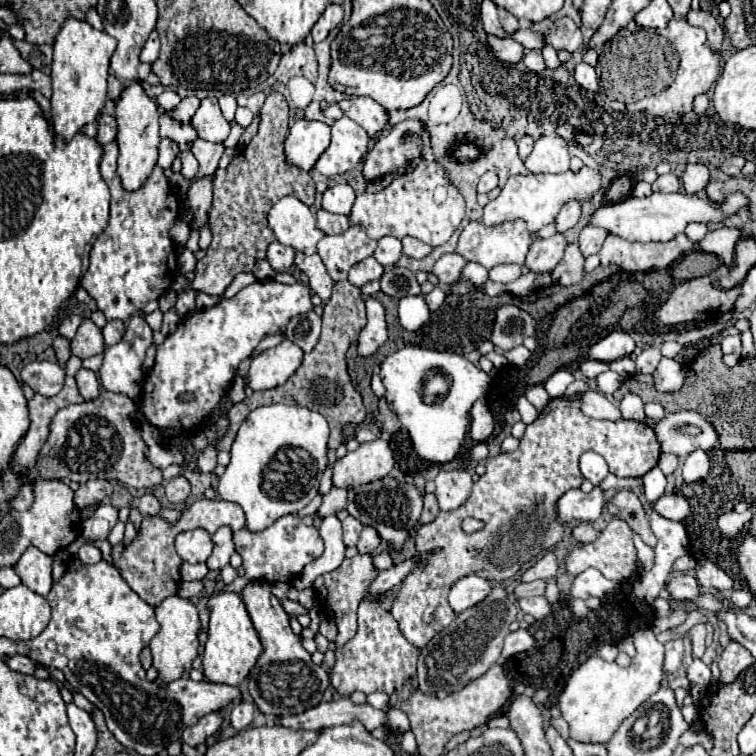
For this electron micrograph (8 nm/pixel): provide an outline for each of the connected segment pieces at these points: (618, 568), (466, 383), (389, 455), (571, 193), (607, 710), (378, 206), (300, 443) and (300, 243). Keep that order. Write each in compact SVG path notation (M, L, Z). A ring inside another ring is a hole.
M612 519L594 543L582 545L580 549L576 547L566 559L566 571L572 573L572 575L578 575L588 567L596 567L598 571L604 573L606 579L612 579L612 581L618 581L618 583L628 579L634 573L634 569L636 569L636 549L634 549L634 543L632 543L632 529L624 519Z
M406 345L398 349L396 353L388 355L384 363L380 365L380 377L386 387L386 401L388 407L398 415L400 423L408 429L414 451L430 463L450 463L458 451L460 445L464 443L466 431L470 427L470 409L478 397L486 397L488 389L492 385L492 379L488 373L478 369L474 363L470 363L466 357L456 355L456 353L440 353L432 349L422 349L416 345ZM438 369L444 375L450 377L452 385L448 395L442 399L442 403L436 405L426 405L422 401L422 381L428 371Z
M374 439L362 443L356 451L350 451L346 457L336 461L334 465L334 487L356 487L364 483L378 481L386 477L396 465L394 453L384 439Z
M584 165L580 171L566 171L566 173L560 173L560 175L534 175L534 173L514 175L506 181L500 195L484 207L482 223L498 225L498 223L504 223L504 221L524 219L526 225L528 225L528 231L536 233L540 227L554 221L554 215L558 215L558 211L564 203L568 203L570 199L586 203L600 189L608 187L608 185L610 185L608 181L604 183L604 175L598 169L592 169L588 165Z
M650 629L637 630L633 638L636 655L628 667L608 663L594 655L566 681L558 707L570 725L572 739L582 743L608 743L622 719L630 717L652 693L660 689L664 681L664 645L656 641Z
M422 159L414 171L396 177L386 189L378 193L364 191L356 197L350 223L362 223L372 239L392 235L396 239L416 237L432 247L444 245L458 229L466 215L466 201L460 189L450 181L446 169L438 161Z
M278 403L250 411L234 439L226 473L220 477L220 499L242 507L248 531L264 531L282 515L298 513L318 491L328 463L328 433L326 419L306 407Z
M282 197L268 213L268 225L274 231L276 239L284 245L294 247L296 251L302 251L306 255L316 253L316 245L318 241L324 237L324 233L316 227L316 215L310 211L310 207L306 207L302 201L298 201L296 197Z

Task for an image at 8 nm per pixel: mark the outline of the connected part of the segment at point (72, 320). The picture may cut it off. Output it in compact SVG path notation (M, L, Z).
M70 315L70 317L66 317L66 319L62 321L62 325L60 325L60 335L64 335L66 339L72 339L72 337L76 335L76 329L80 327L80 323L82 323L82 317L80 317L80 315Z

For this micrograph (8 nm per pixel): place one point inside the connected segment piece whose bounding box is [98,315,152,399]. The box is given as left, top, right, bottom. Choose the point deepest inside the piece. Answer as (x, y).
(121, 372)

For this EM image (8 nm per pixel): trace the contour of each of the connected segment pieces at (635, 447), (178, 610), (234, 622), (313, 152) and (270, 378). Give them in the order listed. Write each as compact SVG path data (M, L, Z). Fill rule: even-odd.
M578 393L572 399L570 397L552 399L540 411L538 419L532 425L528 425L522 443L516 451L500 453L486 461L486 473L474 483L472 495L462 507L454 511L440 511L432 523L418 527L416 555L414 555L418 567L406 575L390 609L392 617L400 623L402 635L406 635L410 643L414 643L416 647L424 647L438 631L442 631L454 621L456 615L450 613L448 591L458 579L466 575L478 575L490 579L492 583L502 583L506 579L512 579L522 569L522 565L536 559L544 549L550 549L564 539L568 523L558 521L558 499L566 491L580 487L584 477L578 469L578 459L584 451L600 453L606 459L610 473L614 473L616 477L644 477L650 469L658 465L660 443L652 427L636 421L620 421L620 423L598 421L586 417L580 407L582 407L582 393ZM466 517L480 519L484 527L474 533L464 533L460 525Z
M172 595L166 597L158 607L156 607L156 621L160 623L160 631L152 637L150 641L150 649L152 649L152 657L154 657L154 667L158 669L158 683L168 683L174 679L180 679L184 675L188 675L188 671L192 669L192 661L198 655L198 633L202 629L200 617L198 617L198 609L190 599Z
M220 593L210 597L210 633L204 647L204 677L212 683L240 685L250 669L256 665L256 659L264 651L258 633L250 621L250 615L244 607L242 595L238 593Z
M298 119L286 137L286 163L312 173L316 161L330 145L330 127L320 121Z
M284 339L280 345L266 349L254 357L248 373L248 387L252 391L264 391L284 385L300 365L302 349Z

